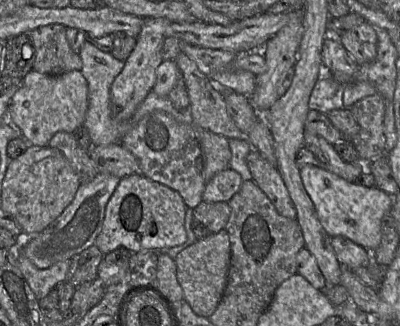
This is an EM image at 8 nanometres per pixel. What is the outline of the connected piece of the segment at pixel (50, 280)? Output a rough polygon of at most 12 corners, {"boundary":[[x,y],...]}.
{"boundary":[[23,254],[16,266],[36,298],[67,281],[70,260],[39,269]]}

